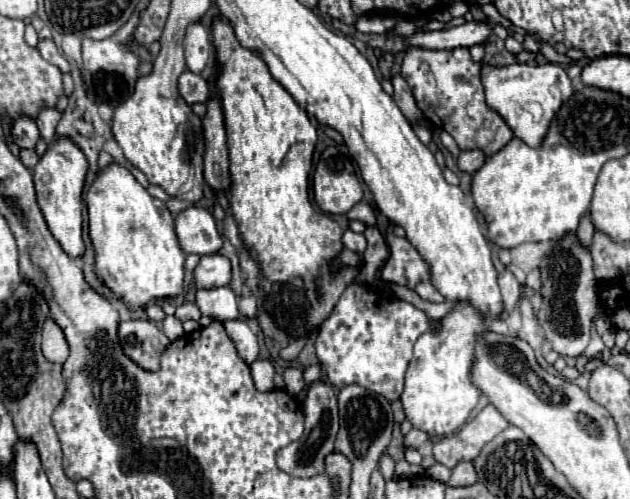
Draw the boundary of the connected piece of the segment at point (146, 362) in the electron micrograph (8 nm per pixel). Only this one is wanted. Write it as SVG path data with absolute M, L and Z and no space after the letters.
M150 320L120 322L118 340L124 354L148 372L156 372L156 352L158 352L158 368L160 368L160 356L170 344L164 332L158 330L156 324Z

